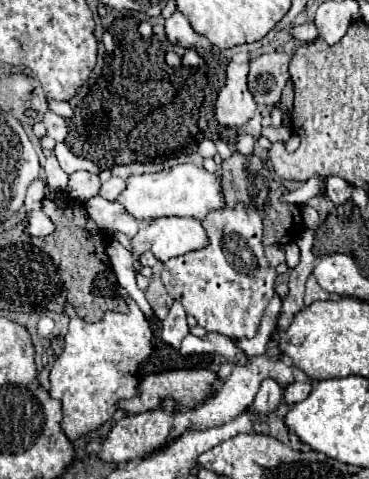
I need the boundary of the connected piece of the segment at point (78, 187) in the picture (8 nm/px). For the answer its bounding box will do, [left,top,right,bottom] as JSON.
[68,172,100,200]

